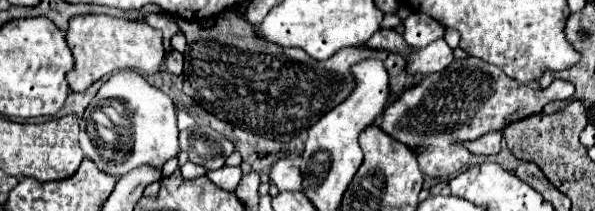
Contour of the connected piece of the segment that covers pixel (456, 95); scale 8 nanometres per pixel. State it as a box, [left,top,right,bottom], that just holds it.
[380,57,574,177]

